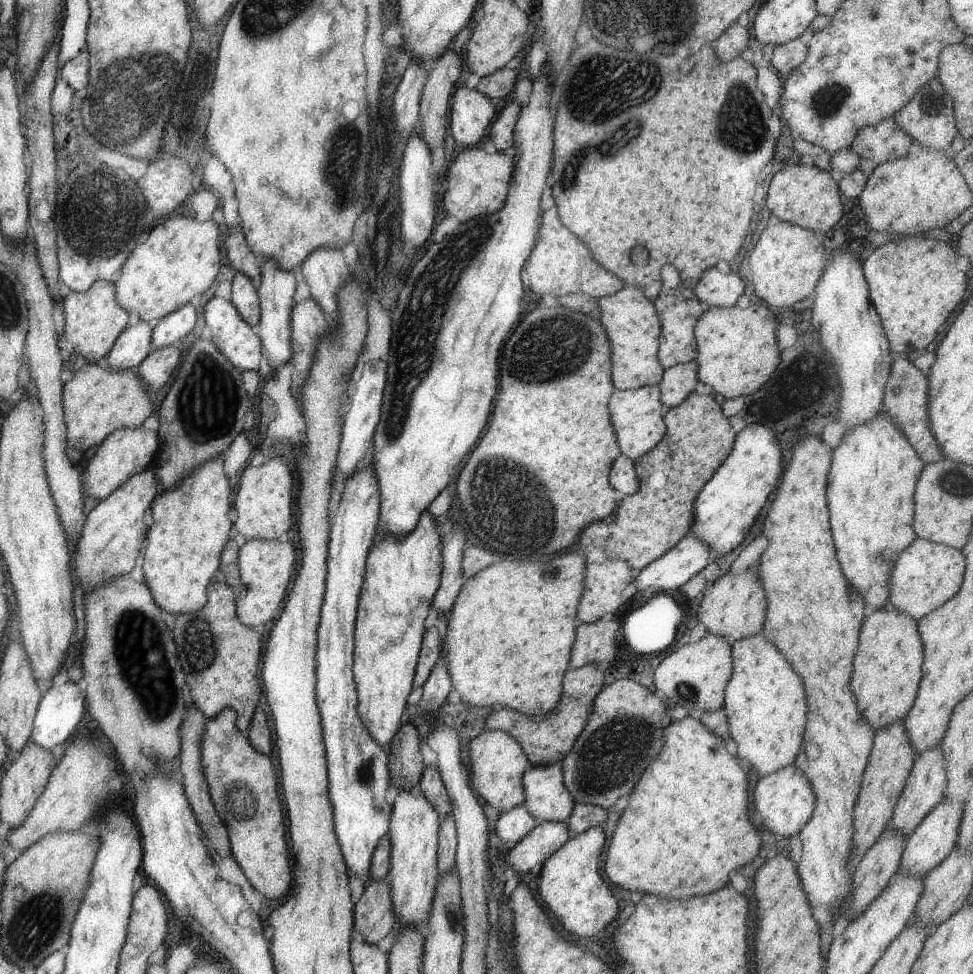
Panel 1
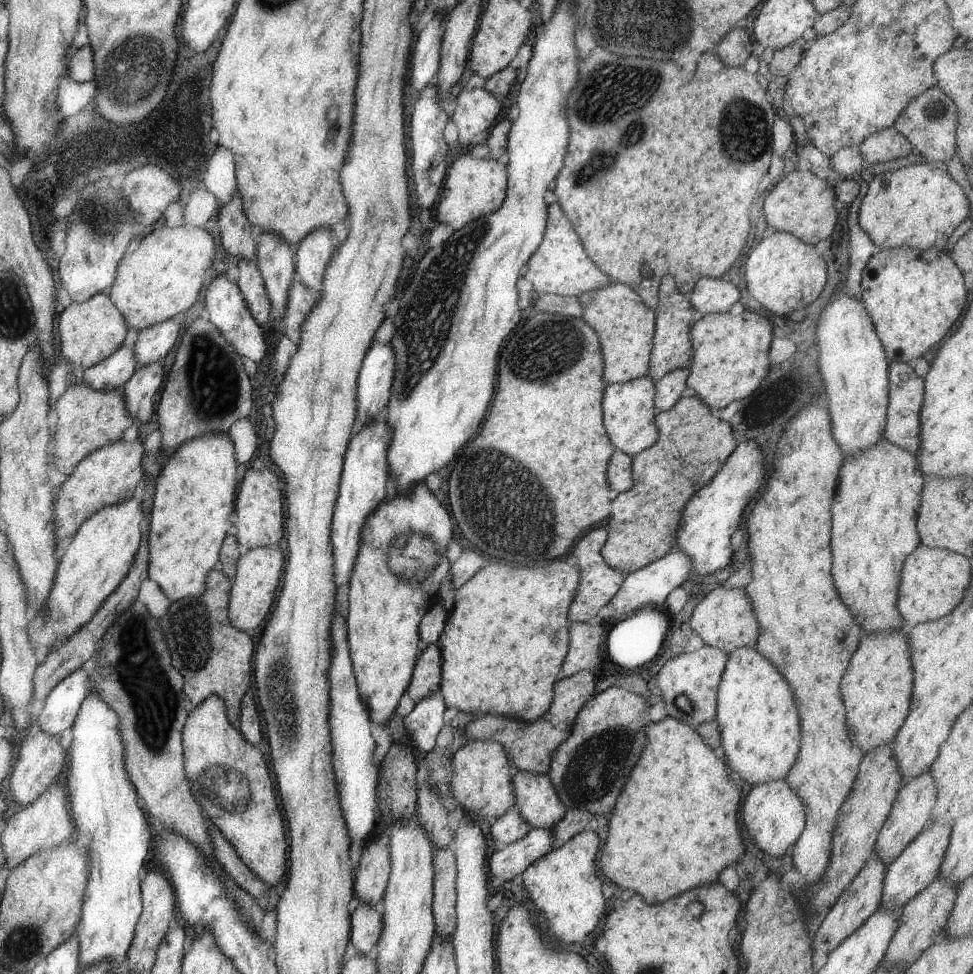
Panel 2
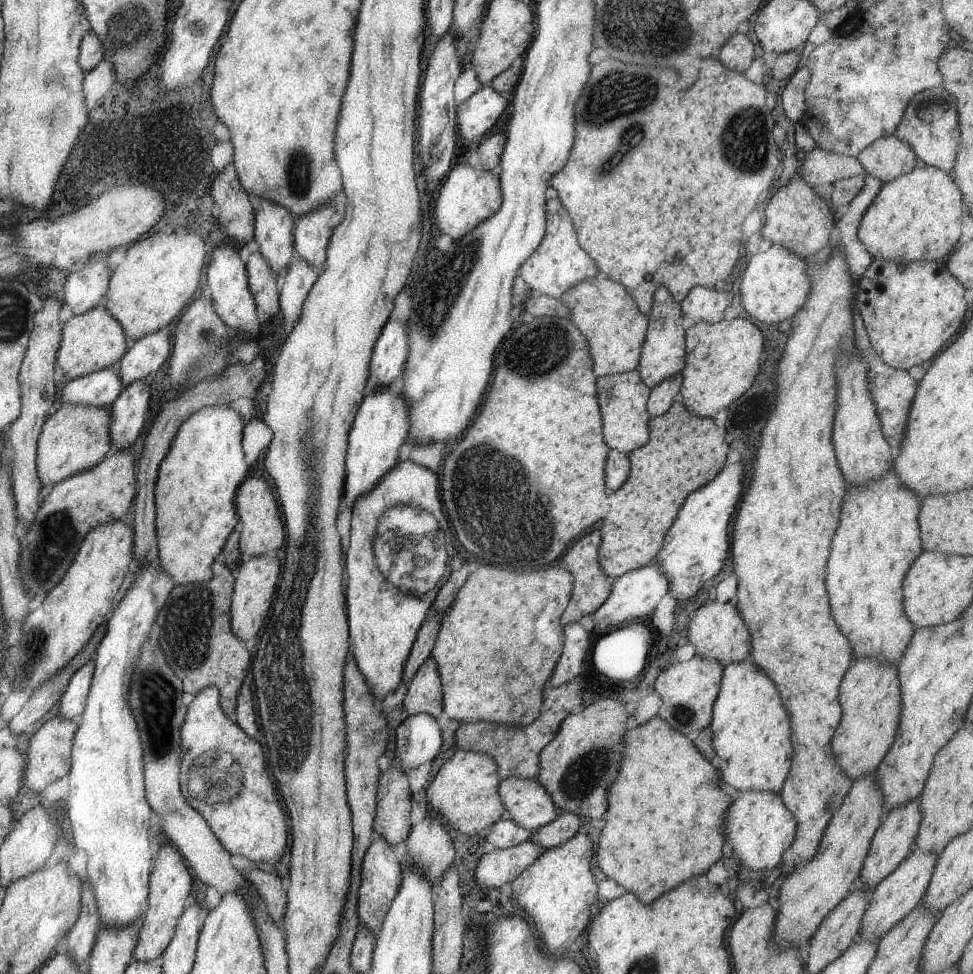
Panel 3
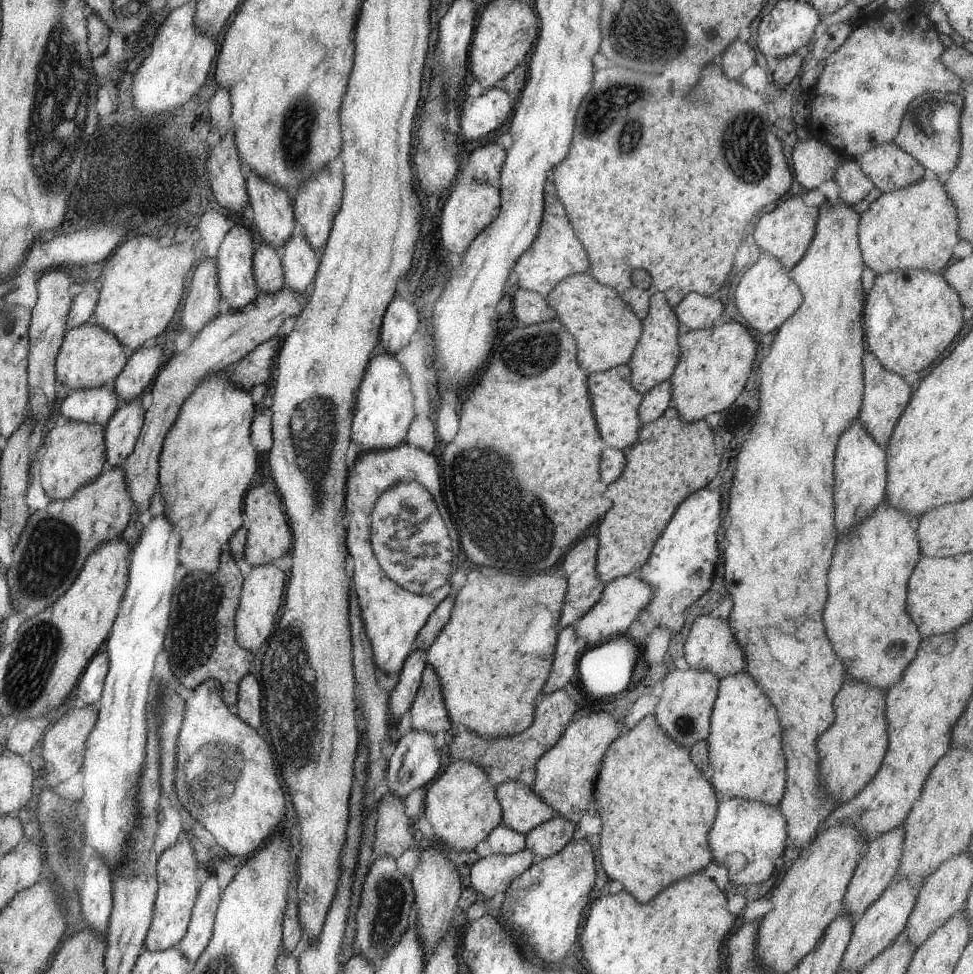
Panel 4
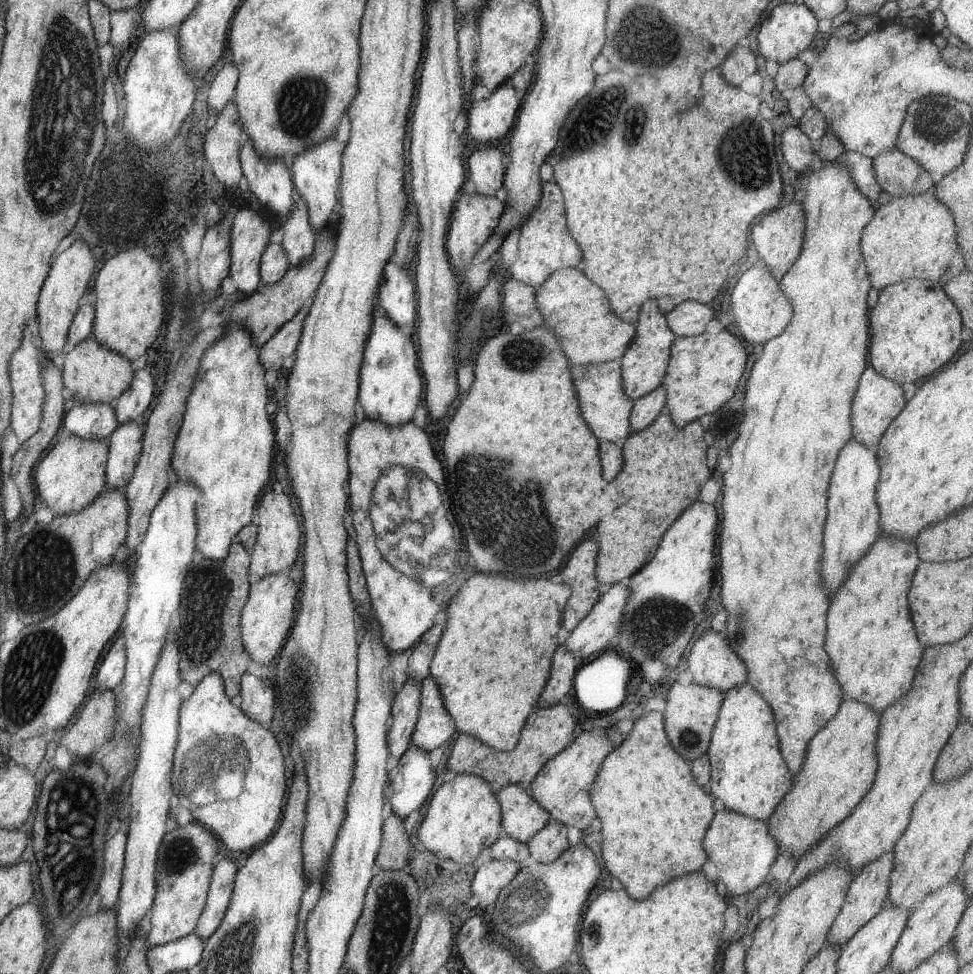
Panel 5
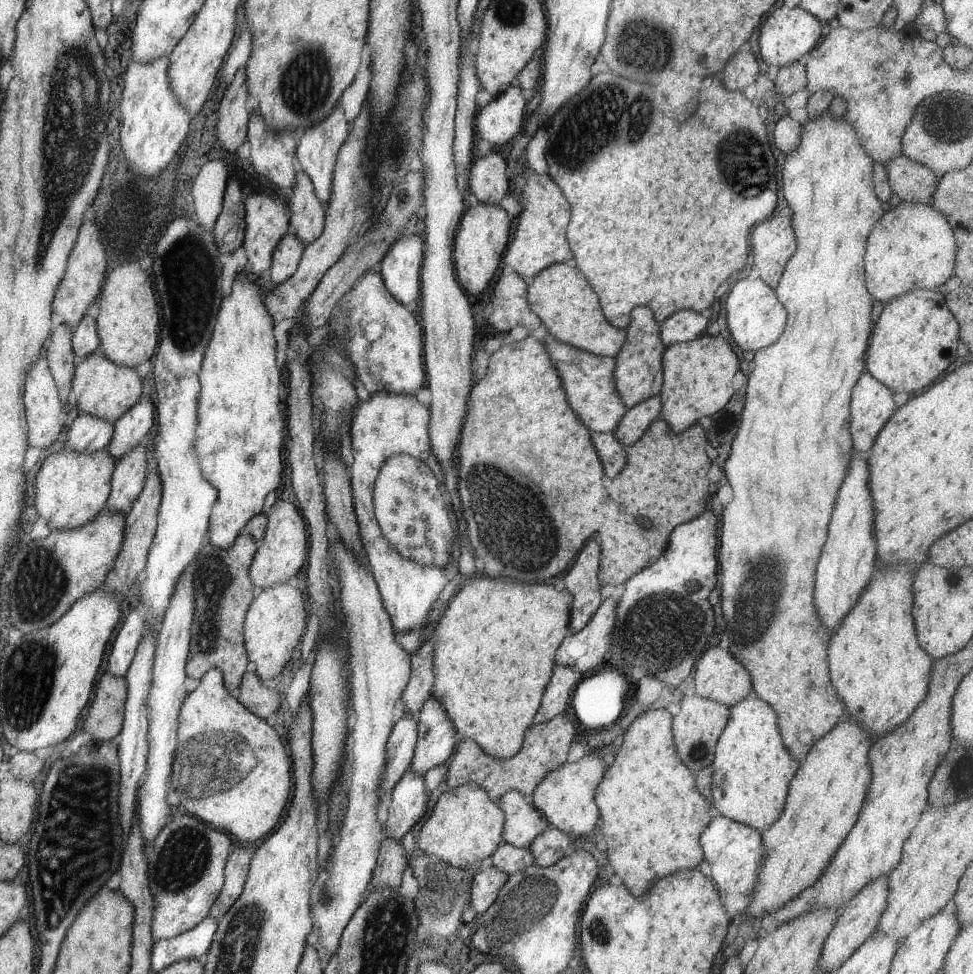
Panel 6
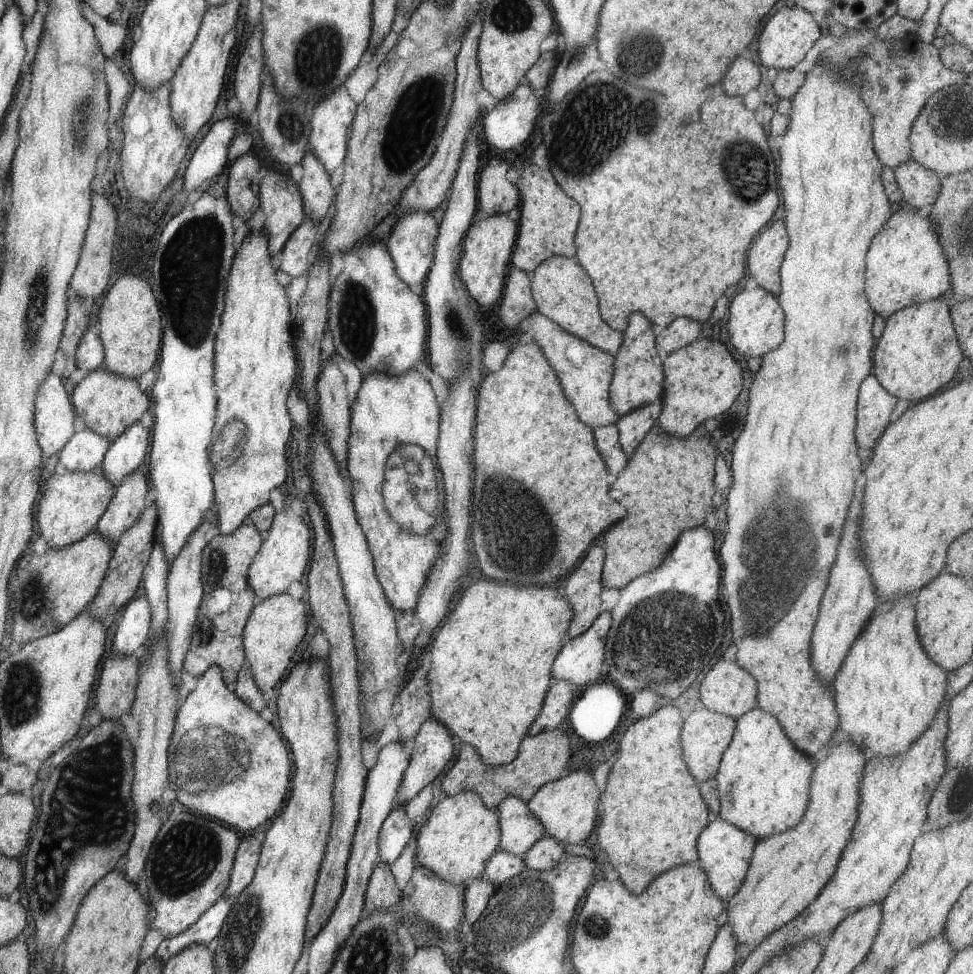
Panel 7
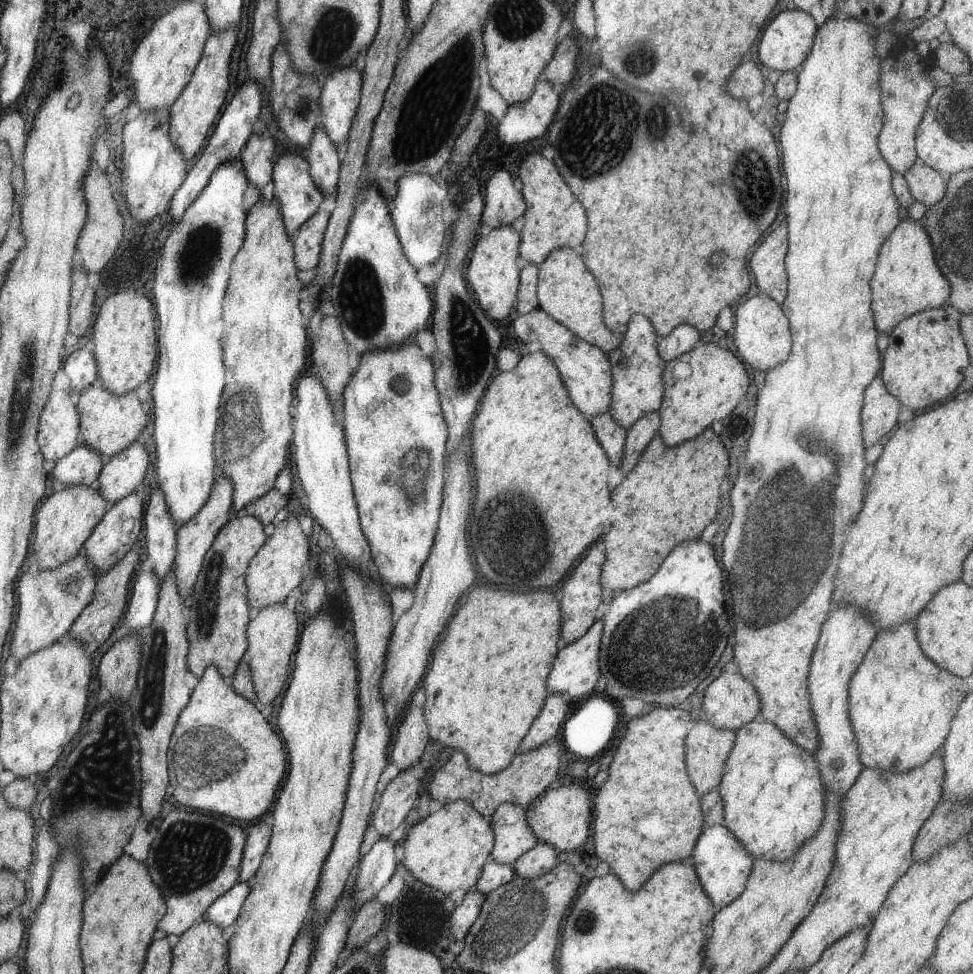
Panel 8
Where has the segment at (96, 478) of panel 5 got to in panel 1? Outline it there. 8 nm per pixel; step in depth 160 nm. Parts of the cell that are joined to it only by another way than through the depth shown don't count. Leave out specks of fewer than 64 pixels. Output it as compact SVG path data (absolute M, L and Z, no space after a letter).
M106 357L88 364L78 371L74 371L74 378L65 385L65 424L68 428L68 456L70 462L77 467L84 467L92 460L98 448L102 445L114 430L122 428L139 428L144 424L144 420L152 414L152 394L138 376L136 370L112 370L106 364Z

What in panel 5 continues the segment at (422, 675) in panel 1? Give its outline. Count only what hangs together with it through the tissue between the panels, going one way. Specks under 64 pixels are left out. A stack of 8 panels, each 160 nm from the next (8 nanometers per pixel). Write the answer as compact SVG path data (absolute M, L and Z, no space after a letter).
M430 676L421 685L419 717L411 744L430 753L444 742L451 742L458 734L454 719L448 714L438 685Z

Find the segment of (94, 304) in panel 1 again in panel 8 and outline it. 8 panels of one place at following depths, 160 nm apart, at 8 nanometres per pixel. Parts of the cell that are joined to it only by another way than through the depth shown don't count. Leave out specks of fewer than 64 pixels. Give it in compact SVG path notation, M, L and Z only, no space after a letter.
M100 378L78 395L78 410L81 413L81 438L86 447L97 451L102 458L112 459L128 449L146 426L146 412L138 400L136 391L124 396L113 395L103 386Z

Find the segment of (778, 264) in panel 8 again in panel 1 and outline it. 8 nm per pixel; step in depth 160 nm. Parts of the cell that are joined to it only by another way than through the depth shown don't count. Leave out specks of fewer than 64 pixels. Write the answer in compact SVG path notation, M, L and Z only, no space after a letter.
M786 164L779 172L775 172L771 179L766 206L773 220L790 222L822 235L838 224L844 214L844 202L838 182L828 171L814 166Z

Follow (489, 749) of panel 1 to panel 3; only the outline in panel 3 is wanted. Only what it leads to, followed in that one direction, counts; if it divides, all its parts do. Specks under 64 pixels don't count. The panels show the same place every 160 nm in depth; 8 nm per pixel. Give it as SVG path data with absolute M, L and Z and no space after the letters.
M472 751L457 752L438 770L428 786L426 798L434 814L443 820L448 828L456 829L465 835L478 835L487 826L506 816L505 806L500 800L498 785L502 779L497 775L497 764L493 758Z

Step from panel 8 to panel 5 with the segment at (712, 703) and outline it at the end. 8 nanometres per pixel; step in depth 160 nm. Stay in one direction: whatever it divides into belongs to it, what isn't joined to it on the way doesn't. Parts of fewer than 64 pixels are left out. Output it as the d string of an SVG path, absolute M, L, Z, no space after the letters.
M714 630L702 632L688 651L686 668L697 685L726 693L747 682L747 668L732 652L727 637Z

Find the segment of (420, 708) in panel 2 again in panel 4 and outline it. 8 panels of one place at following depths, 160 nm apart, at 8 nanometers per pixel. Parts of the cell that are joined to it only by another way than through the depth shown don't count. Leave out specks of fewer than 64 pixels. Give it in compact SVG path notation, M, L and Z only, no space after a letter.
M404 728L403 737L398 741L392 757L387 761L388 788L392 795L404 800L412 790L426 786L442 766L440 750L434 750L434 735L426 731Z

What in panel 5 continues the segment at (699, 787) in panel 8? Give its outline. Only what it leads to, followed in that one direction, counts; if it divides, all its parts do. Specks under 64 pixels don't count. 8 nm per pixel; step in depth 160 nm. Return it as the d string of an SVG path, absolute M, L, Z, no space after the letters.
M675 682L671 684L666 700L667 706L663 712L665 733L676 752L692 763L692 760L707 754L715 722L725 700L725 693L718 689L697 685L694 682L688 686Z

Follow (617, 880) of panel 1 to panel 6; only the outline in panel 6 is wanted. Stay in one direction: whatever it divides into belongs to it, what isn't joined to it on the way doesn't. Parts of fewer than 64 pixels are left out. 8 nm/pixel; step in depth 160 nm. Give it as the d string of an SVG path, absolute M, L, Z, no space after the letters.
M663 708L654 709L645 712L640 718L636 718L632 722L632 726L626 730L624 734L624 742L622 746L616 750L614 763L605 772L602 782L597 786L595 801L597 802L601 818L600 826L603 834L603 839L606 841L606 854L609 864L614 868L614 874L618 874L623 880L623 885L635 897L642 896L659 878L664 878L666 875L681 871L700 868L703 864L703 850L700 846L700 837L702 831L709 825L713 819L715 812L712 805L698 792L695 785L695 777L693 772L679 759L676 752L674 737L673 737L673 716Z

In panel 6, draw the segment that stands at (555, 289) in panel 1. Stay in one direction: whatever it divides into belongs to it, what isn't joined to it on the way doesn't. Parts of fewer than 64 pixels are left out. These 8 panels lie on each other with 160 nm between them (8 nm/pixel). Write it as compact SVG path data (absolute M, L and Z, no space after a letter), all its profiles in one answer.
M532 169L523 170L523 211L517 216L511 230L511 237L503 254L506 268L516 271L523 279L527 280L538 274L552 263L572 262L572 252L566 236L567 226L571 219L571 206L560 187L548 175L540 175Z

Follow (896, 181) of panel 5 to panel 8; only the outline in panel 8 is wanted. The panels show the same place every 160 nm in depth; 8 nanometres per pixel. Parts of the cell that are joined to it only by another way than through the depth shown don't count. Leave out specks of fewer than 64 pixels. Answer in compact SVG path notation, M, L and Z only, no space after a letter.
M919 162L910 167L904 174L914 200L926 207L934 206L944 198L947 183L937 170Z

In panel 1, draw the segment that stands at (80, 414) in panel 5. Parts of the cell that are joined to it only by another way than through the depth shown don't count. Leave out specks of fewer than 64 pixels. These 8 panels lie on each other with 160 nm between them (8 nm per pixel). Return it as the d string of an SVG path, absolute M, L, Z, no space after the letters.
M141 319L130 326L117 339L116 345L106 357L106 364L112 370L136 370L152 352L154 324L143 322Z

